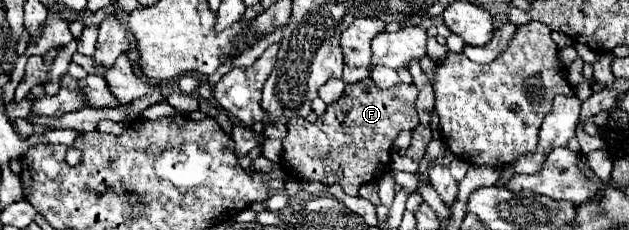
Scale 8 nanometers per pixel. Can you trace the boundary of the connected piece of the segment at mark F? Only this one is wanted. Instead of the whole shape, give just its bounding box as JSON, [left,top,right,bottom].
[283,78,419,196]

